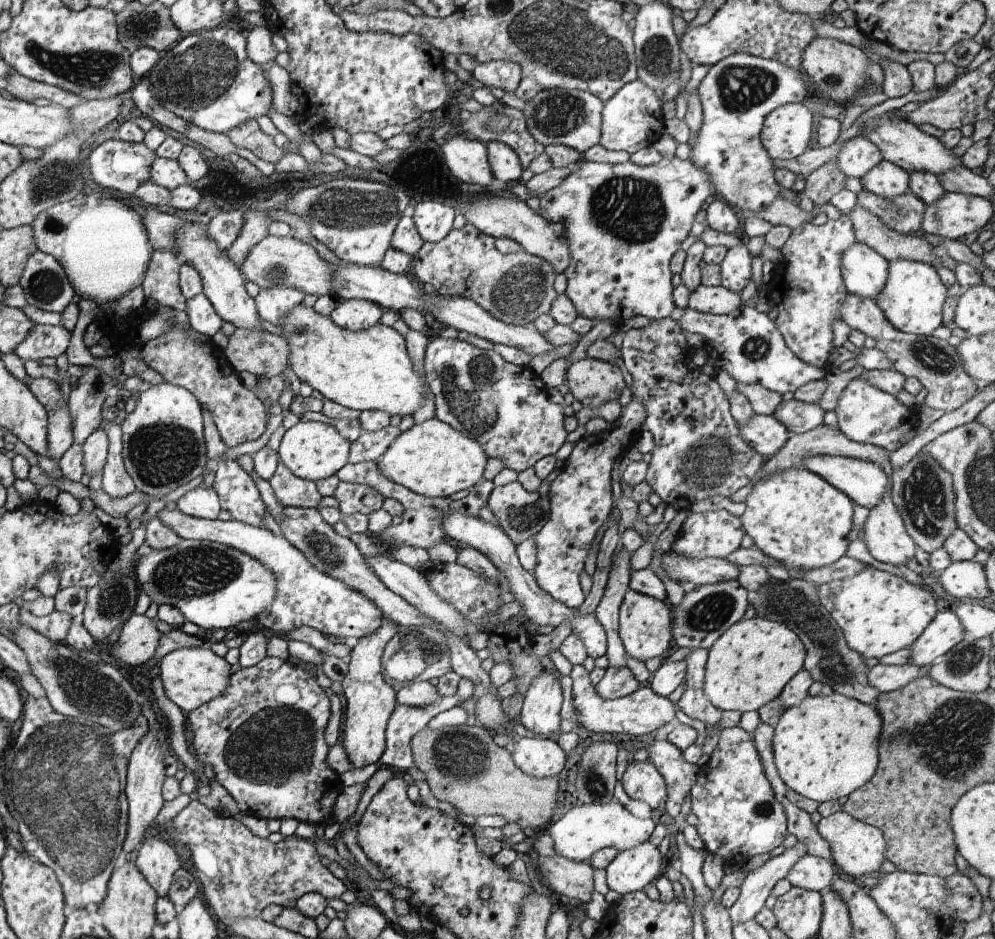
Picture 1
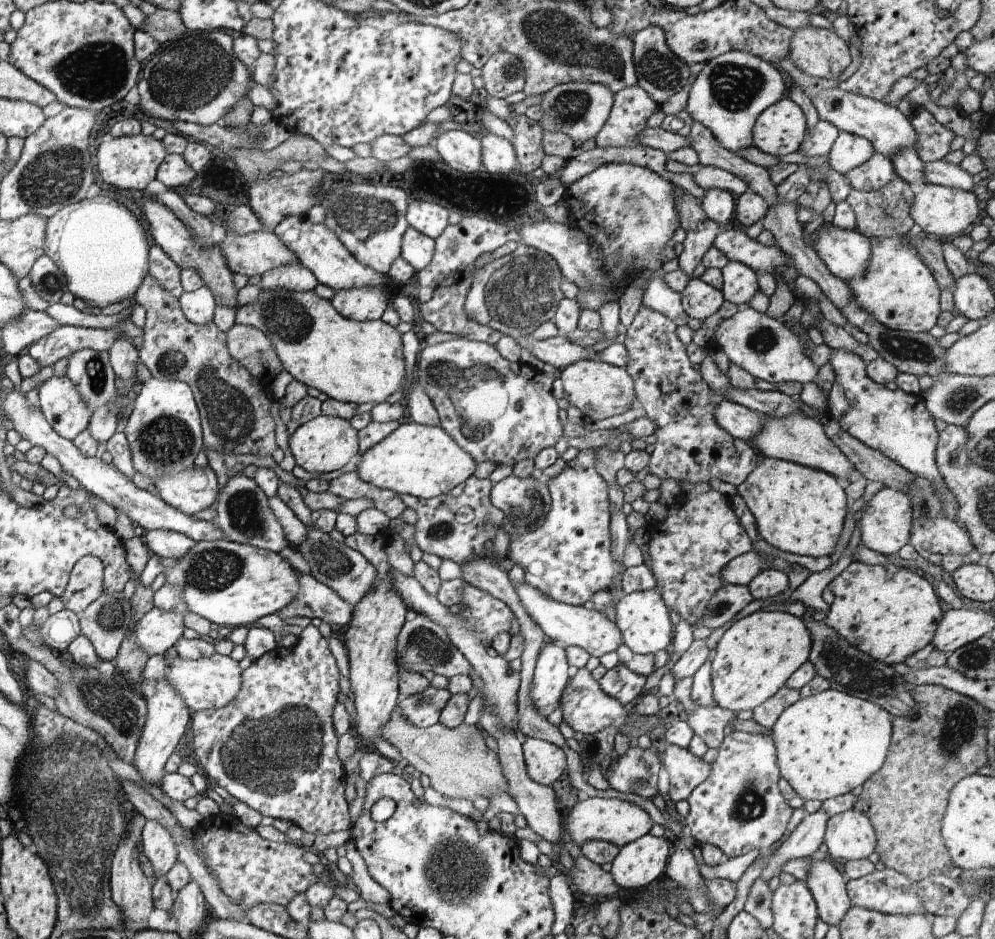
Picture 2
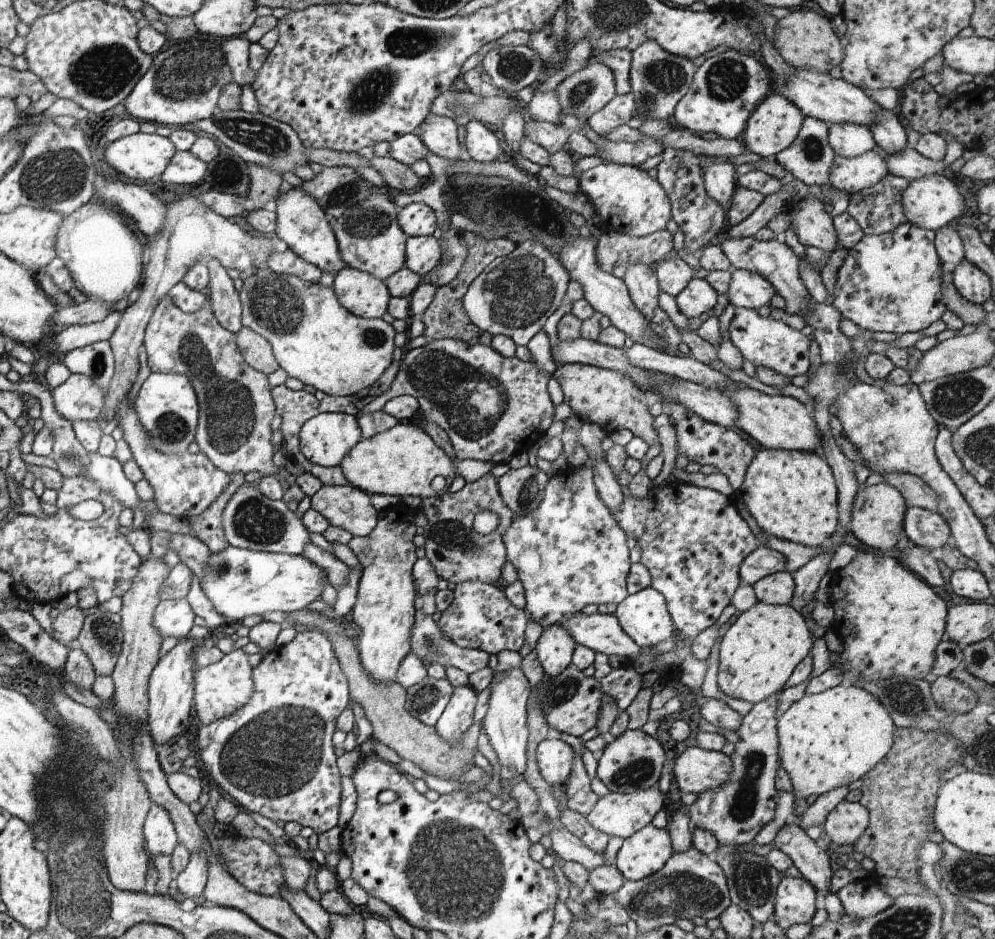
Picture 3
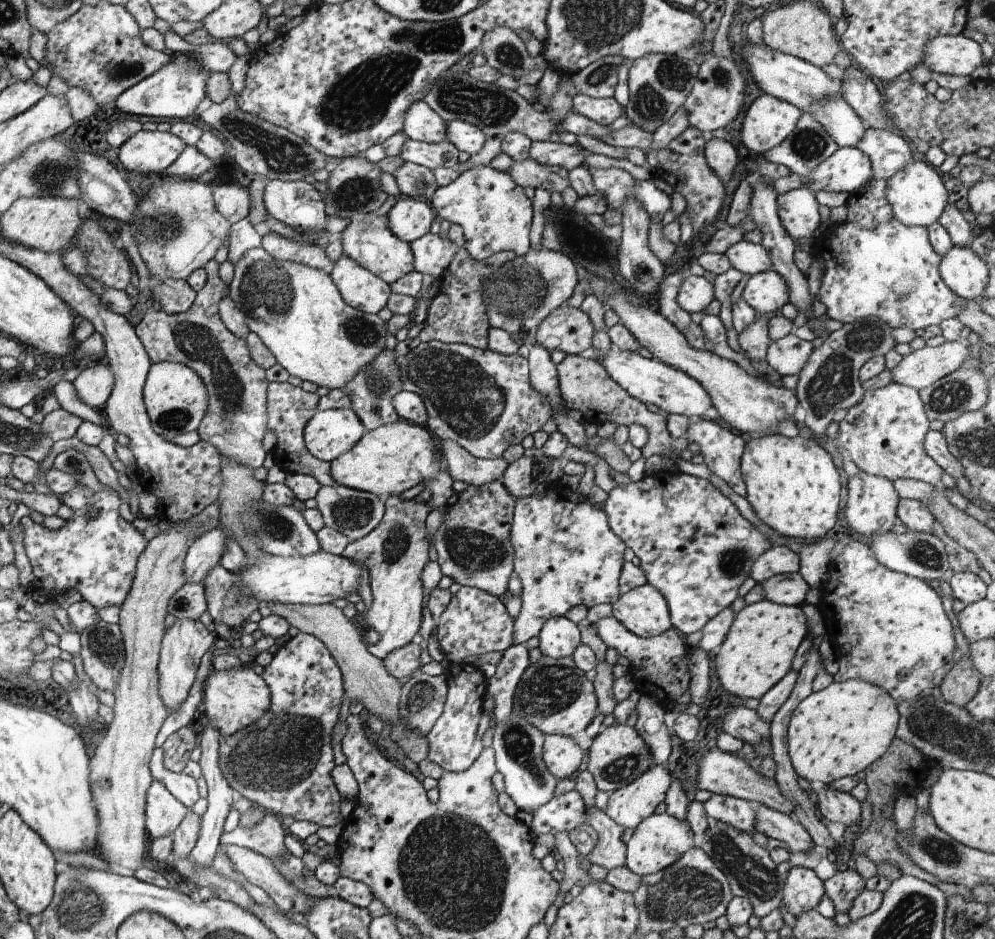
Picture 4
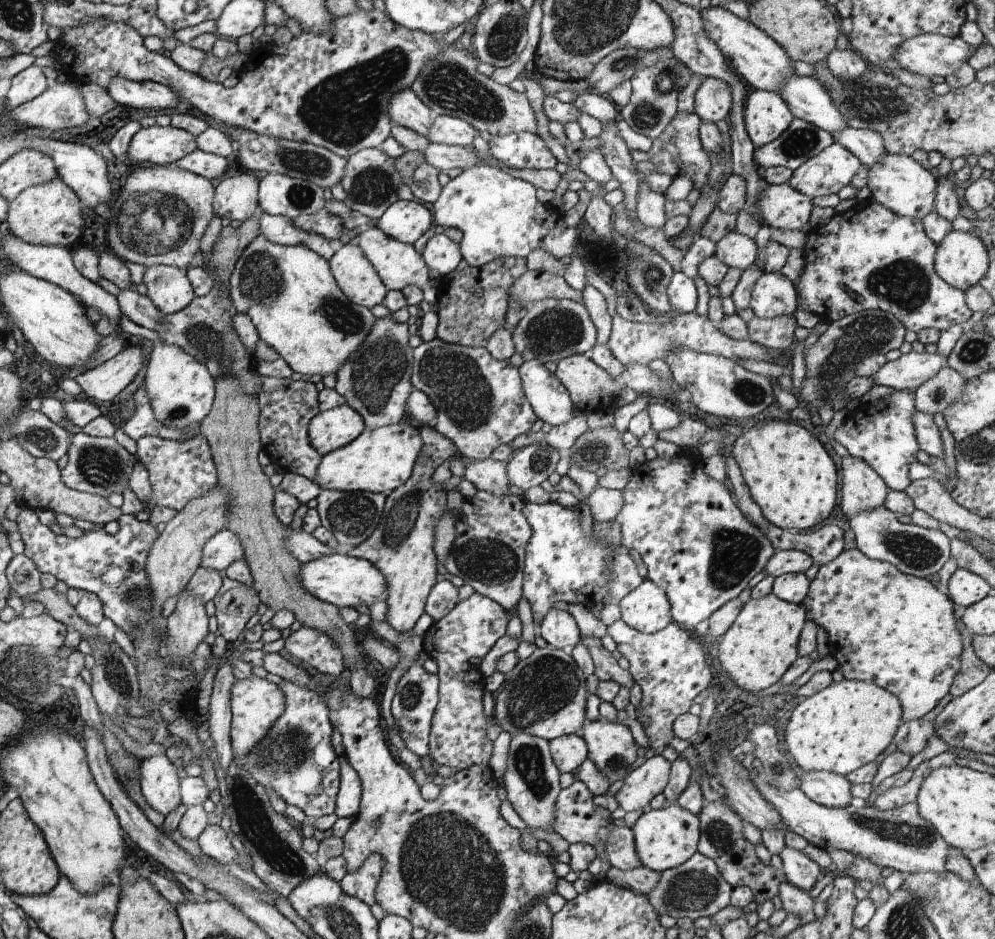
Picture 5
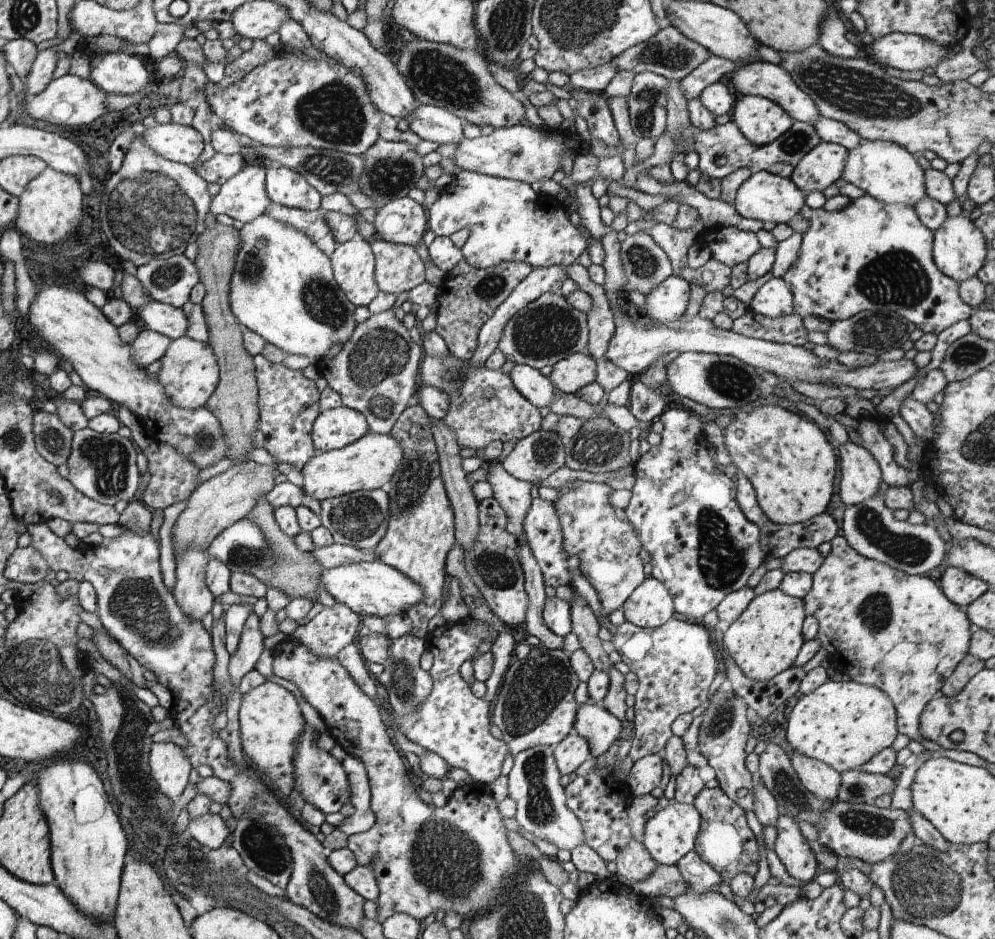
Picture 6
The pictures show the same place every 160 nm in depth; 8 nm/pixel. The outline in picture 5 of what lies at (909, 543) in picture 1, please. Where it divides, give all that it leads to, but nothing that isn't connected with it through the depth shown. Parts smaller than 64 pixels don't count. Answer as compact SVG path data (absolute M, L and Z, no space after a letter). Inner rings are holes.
M848 455L842 459L842 490L840 508L850 518L859 512L884 505L889 486L861 458Z

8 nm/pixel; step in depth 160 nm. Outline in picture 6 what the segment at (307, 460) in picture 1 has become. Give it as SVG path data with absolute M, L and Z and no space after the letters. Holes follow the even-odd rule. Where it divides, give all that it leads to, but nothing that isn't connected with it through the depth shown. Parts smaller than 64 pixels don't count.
M343 404L319 412L313 422L313 445L320 453L338 450L356 442L368 431L366 417Z

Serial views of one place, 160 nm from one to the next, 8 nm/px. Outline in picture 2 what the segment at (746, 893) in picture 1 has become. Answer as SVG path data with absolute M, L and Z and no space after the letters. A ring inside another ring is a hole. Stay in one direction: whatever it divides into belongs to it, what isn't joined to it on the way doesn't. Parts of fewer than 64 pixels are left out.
M822 809L813 814L808 813L804 820L792 830L792 834L782 846L774 852L760 878L770 882L775 876L780 876L782 866L786 866L788 860L814 856L823 843L828 820L828 814Z

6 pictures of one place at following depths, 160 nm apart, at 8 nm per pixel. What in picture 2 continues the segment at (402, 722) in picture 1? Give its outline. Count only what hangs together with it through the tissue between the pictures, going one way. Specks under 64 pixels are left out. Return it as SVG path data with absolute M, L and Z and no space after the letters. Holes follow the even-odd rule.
M430 685L423 693L414 694L401 701L398 707L400 714L412 726L430 727L439 723L442 710L451 696L447 689L434 688Z

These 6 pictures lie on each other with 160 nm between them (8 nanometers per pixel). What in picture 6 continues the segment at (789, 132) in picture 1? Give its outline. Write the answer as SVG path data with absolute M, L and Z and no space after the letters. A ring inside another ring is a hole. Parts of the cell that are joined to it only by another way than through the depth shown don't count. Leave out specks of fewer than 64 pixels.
M737 95L731 116L739 131L758 146L774 142L795 123L779 104L756 95Z

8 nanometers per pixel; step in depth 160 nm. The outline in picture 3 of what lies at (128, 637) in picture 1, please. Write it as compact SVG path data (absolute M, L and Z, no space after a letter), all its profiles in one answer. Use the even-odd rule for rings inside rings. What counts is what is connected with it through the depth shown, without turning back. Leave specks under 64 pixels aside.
M186 597L165 600L157 606L155 625L162 635L174 636L180 640L189 636L195 616Z

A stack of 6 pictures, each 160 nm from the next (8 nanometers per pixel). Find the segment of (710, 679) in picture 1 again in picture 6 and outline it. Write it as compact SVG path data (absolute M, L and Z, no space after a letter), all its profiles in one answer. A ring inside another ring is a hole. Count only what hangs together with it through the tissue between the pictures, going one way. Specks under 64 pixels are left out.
M774 589L768 592L765 592L761 595L755 595L755 597L750 601L750 604L742 611L742 614L730 625L728 630L723 634L723 648L732 658L733 661L739 666L739 669L752 680L755 681L767 681L772 677L775 677L777 674L784 672L786 669L789 669L793 666L802 645L805 643L805 638L803 637L803 622L806 616L805 611L805 602L800 597L793 597L792 595L786 594L782 589Z

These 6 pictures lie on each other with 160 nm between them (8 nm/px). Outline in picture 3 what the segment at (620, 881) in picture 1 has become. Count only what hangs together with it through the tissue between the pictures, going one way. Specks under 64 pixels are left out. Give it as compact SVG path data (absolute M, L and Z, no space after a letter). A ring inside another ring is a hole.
M650 823L624 839L614 864L626 880L639 881L658 872L672 855L669 829Z

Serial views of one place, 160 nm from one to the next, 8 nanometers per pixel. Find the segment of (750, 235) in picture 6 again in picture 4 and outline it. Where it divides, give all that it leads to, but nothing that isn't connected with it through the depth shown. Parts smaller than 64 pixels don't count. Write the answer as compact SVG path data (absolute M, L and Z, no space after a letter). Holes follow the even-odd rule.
M742 239L729 245L725 255L729 258L731 266L743 273L755 275L773 270L768 251L761 244Z

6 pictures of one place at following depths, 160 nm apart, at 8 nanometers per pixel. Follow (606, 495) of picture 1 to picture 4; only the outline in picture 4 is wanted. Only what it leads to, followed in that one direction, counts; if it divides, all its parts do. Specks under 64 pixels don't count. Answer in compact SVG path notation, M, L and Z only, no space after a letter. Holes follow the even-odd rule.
M561 484L549 485L546 490L538 495L529 497L522 497L516 500L515 509L512 513L513 523L511 526L511 541L514 547L514 562L513 567L516 574L518 574L522 583L522 595L521 595L521 609L519 615L514 621L514 634L513 644L517 645L527 640L530 640L533 636L538 637L542 625L549 619L554 617L563 617L568 610L578 606L578 604L584 604L588 609L594 605L601 605L604 603L610 603L613 605L621 595L619 591L619 576L623 567L624 561L624 550L626 545L616 533L610 528L608 517L602 508L598 508L592 502L590 502L588 496L581 495L580 493L574 492Z

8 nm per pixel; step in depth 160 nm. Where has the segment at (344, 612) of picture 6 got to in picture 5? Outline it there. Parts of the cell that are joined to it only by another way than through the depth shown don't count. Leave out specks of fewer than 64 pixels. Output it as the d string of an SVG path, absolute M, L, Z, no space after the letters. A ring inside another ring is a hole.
M312 627L286 632L285 648L296 660L316 668L322 677L335 677L346 669L339 644Z

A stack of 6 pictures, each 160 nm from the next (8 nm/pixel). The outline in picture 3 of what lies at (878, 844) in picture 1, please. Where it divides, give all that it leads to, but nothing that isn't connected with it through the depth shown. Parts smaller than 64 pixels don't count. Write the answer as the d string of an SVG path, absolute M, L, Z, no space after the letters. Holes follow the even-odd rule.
M840 801L826 817L824 830L832 845L854 844L869 823L869 812L859 802Z

